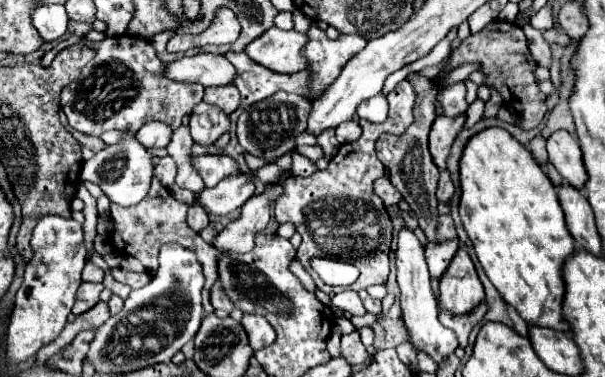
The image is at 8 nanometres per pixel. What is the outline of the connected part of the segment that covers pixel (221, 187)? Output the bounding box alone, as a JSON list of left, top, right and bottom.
[194,173,254,217]

